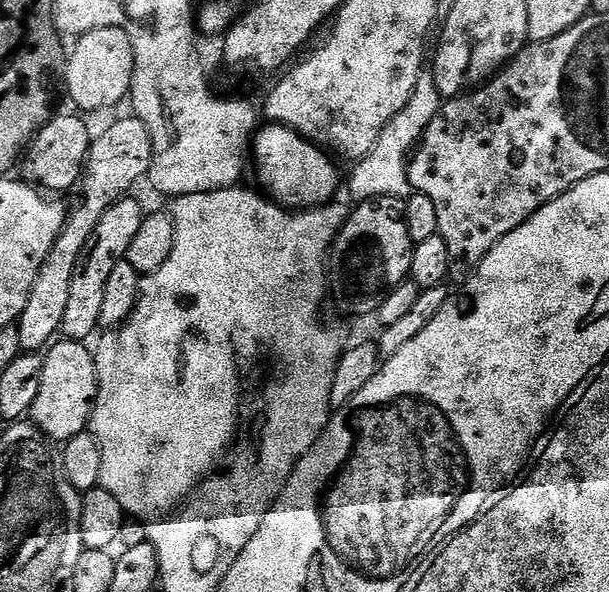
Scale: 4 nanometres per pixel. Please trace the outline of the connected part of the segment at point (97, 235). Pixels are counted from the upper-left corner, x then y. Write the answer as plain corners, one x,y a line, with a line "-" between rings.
133,198
119,199
105,211
81,250
81,257
73,268
71,290
67,294
67,310
63,310
60,335
64,339
85,342
93,331
98,331
99,310
103,310
103,286
107,286
107,274
111,274
119,260
125,259
143,219
140,202
129,199

